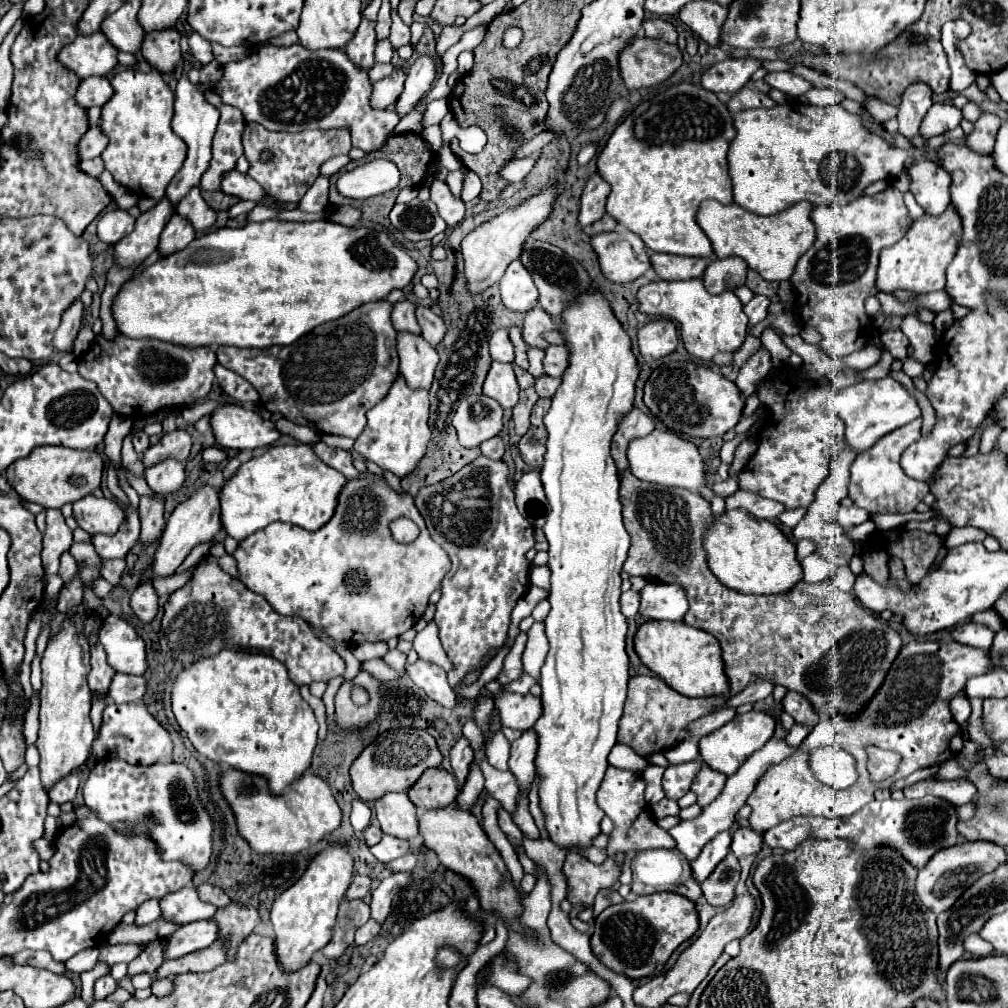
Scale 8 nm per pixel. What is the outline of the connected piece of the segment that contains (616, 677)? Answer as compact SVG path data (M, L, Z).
M599 290L595 292L587 292L581 300L577 300L575 304L571 304L563 316L561 316L561 334L565 336L567 340L567 348L571 350L571 358L569 358L569 368L563 376L563 382L561 386L557 388L555 396L551 398L551 408L545 416L545 426L547 426L547 432L549 432L549 438L547 438L547 454L545 454L545 464L541 468L541 480L543 480L543 488L545 488L545 494L547 494L547 500L551 504L551 512L547 516L547 524L543 526L543 532L547 536L547 542L549 542L549 568L551 568L551 594L549 594L549 602L551 602L551 612L549 616L545 618L545 626L547 626L547 638L549 638L549 654L545 658L545 664L541 668L541 688L543 688L543 694L541 694L541 702L543 702L543 716L535 722L533 730L537 732L539 736L539 748L537 748L537 756L535 756L535 768L537 768L537 776L539 776L539 808L545 816L545 830L547 830L547 836L549 840L567 850L567 852L575 852L577 848L589 848L593 846L593 838L599 836L601 828L601 820L605 816L605 812L597 806L597 790L603 782L603 776L605 776L605 770L609 768L609 762L607 762L607 756L611 752L611 748L615 746L617 742L617 730L619 730L619 720L623 716L623 704L625 704L625 698L627 698L627 678L629 678L629 656L625 652L625 634L627 634L627 618L623 616L621 612L621 604L619 604L619 596L621 596L621 566L627 558L627 550L629 550L629 534L621 522L621 502L619 502L619 476L617 476L617 466L611 458L611 452L609 452L609 446L611 446L611 436L615 434L617 430L617 422L621 420L621 416L625 412L629 412L633 408L633 396L635 396L635 380L637 380L637 362L635 362L635 356L631 352L631 340L627 336L627 332L621 328L619 320L613 316L611 308L609 308L609 302L603 298L603 294Z

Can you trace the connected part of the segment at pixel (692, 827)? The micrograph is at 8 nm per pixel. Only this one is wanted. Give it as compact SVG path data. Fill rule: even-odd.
M777 738L769 740L769 744L765 744L765 748L757 750L735 774L731 774L731 776L727 778L723 792L721 792L709 806L705 806L697 818L693 818L693 820L681 820L677 826L673 826L673 828L669 830L669 836L675 840L677 850L679 850L689 862L695 860L697 854L701 852L701 848L703 848L711 838L715 838L715 836L717 836L719 832L723 832L725 828L731 828L731 826L733 826L739 808L745 804L747 796L753 792L753 788L757 786L757 782L761 780L761 776L767 772L767 768L773 766L773 764L779 764L783 758L791 756L793 752L795 752L795 748L789 748L789 746L785 744L785 740L777 740Z

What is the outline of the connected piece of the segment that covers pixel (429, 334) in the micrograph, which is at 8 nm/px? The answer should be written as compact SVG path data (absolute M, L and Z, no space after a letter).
M417 306L417 320L421 324L423 338L433 348L437 348L439 342L445 338L445 324L443 324L443 320L437 314L433 314L433 310L427 308L427 306Z

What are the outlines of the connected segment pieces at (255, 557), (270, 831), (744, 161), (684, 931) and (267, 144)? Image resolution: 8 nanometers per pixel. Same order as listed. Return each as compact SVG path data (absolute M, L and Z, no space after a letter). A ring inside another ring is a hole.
M367 472L367 474L361 474L359 480L353 480L353 482L347 482L347 484L345 484L345 488L341 490L339 504L337 504L337 510L335 510L335 514L333 514L333 520L329 520L329 524L325 524L325 526L319 528L317 532L309 532L309 530L303 530L303 528L298 526L291 526L291 524L269 524L269 528L257 530L257 532L253 532L251 536L247 536L247 540L241 540L239 546L237 546L237 550L233 552L233 558L235 558L235 562L237 562L237 578L239 578L249 590L253 590L253 592L265 596L265 600L267 600L273 608L277 608L279 614L303 618L305 622L311 624L311 628L325 632L325 634L327 634L329 638L333 638L335 642L347 642L347 644L355 644L355 642L361 642L361 640L365 640L365 642L387 642L389 638L401 636L407 628L411 628L411 626L423 616L431 592L439 588L441 578L445 576L445 572L449 570L449 564L451 564L449 558L447 558L447 554L445 554L445 550L443 550L441 546L437 546L437 544L431 540L431 536L429 536L427 528L425 528L425 522L423 522L421 514L417 512L417 508L415 508L415 504L413 504L413 498L411 498L409 494L397 494L397 492L393 492L393 490L387 486L387 482L385 482L383 478L375 478L375 476L371 476L369 472ZM401 516L411 518L411 520L417 520L417 526L419 526L419 530L421 530L419 538L417 538L415 542L411 542L411 544L399 544L399 542L395 542L395 540L391 538L389 522L395 520L395 518L401 518Z
M229 768L221 776L221 790L235 812L239 834L255 852L261 854L297 854L341 826L343 814L331 794L329 784L309 772L293 782L283 796L271 796L263 778Z
M791 102L769 110L767 108L743 110L733 114L733 128L735 128L735 138L731 140L727 152L729 176L733 182L733 202L753 214L769 216L785 210L789 204L799 200L807 200L813 204L847 204L859 198L865 186L877 180L895 180L901 172L905 172L911 178L909 192L915 196L915 200L925 210L925 214L933 214L933 216L941 214L951 202L951 194L949 194L951 176L943 166L927 160L925 152L919 148L903 150L891 146L887 140L871 134L861 124L859 116L849 114L839 104L819 108L819 106ZM907 160L913 160L909 168L907 168Z
M657 892L639 896L633 902L609 906L595 918L595 932L591 936L593 954L609 970L625 974L627 978L647 978L659 974L673 954L673 950L689 940L699 928L699 914L695 904L675 892Z
M249 122L243 132L243 150L245 158L249 160L249 176L255 178L269 196L281 202L299 202L311 188L311 184L319 178L319 168L323 166L323 162L339 154L349 154L351 138L349 138L349 128L283 134L283 132L269 132L261 128L261 124ZM263 150L273 152L273 158L267 164L259 160L259 154Z

